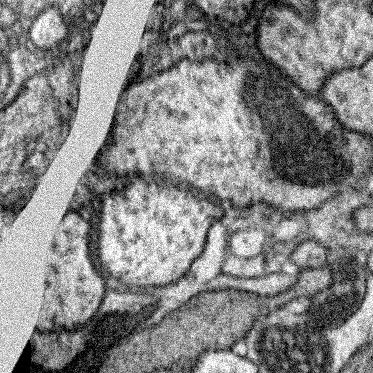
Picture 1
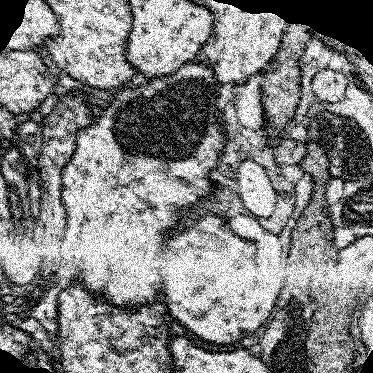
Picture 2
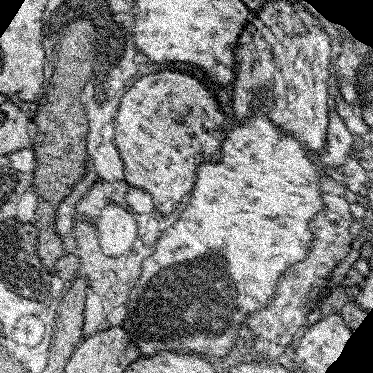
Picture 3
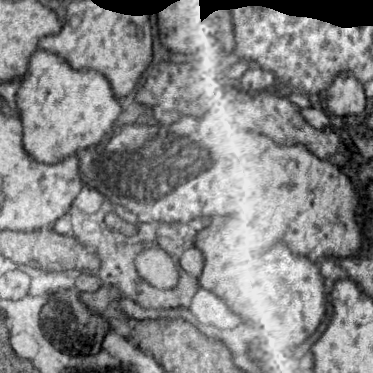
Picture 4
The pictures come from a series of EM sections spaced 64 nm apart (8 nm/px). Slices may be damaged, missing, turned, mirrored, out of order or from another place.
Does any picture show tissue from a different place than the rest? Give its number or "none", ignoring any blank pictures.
none

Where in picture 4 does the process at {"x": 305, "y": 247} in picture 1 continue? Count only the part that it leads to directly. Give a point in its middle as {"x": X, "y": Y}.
{"x": 85, "y": 283}

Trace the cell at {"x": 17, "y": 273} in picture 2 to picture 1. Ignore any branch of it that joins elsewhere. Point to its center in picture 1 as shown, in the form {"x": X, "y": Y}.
{"x": 49, "y": 31}

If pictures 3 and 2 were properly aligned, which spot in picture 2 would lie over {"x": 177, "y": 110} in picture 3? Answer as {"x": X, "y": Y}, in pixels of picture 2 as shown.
{"x": 217, "y": 312}

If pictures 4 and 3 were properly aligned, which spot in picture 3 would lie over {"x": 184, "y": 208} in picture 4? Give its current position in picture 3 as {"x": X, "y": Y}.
{"x": 176, "y": 237}

